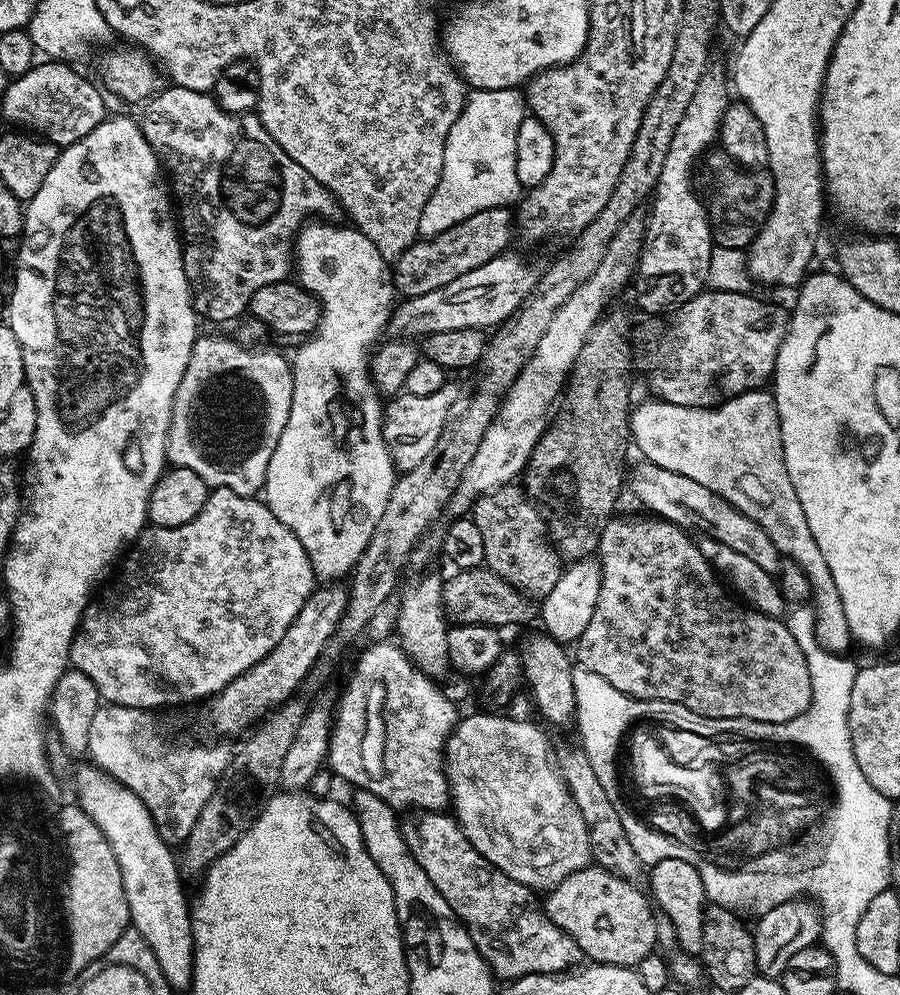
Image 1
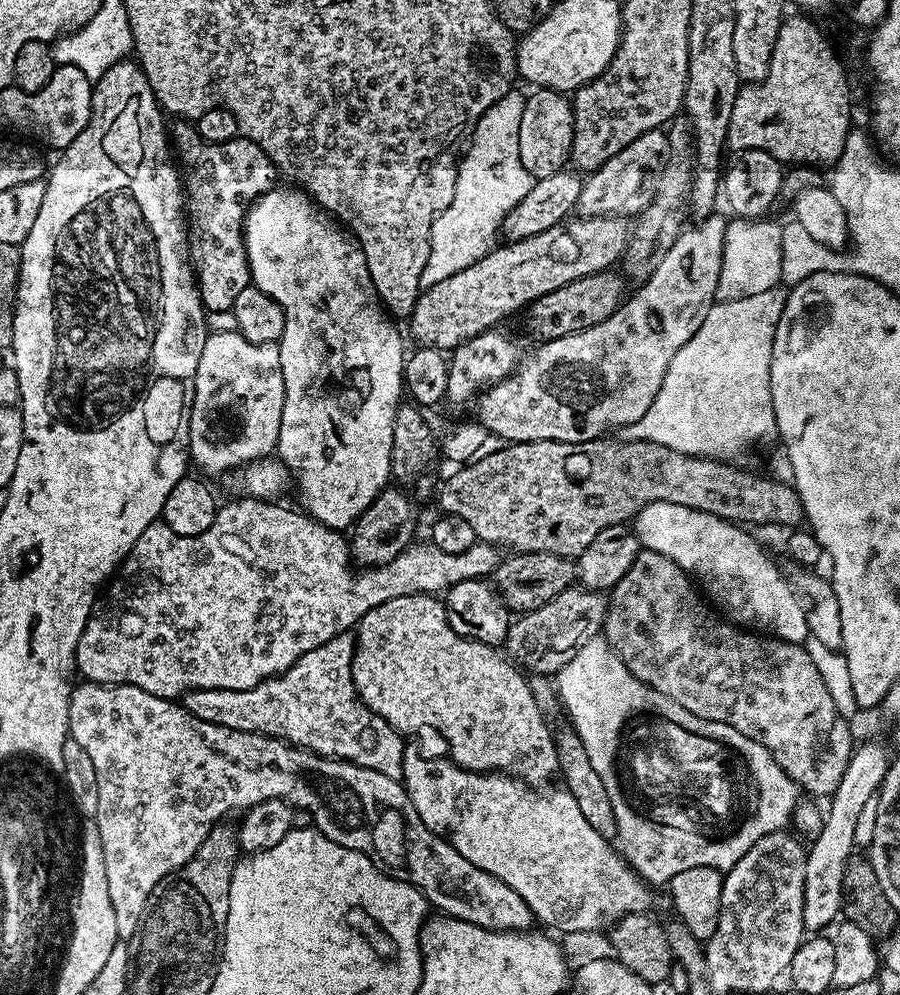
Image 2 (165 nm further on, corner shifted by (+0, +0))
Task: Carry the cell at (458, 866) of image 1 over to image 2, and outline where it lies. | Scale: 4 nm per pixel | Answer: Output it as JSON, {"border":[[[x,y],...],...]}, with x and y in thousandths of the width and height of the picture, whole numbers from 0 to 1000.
{"border":[[[86,686],[80,692],[79,702],[76,703],[76,738],[78,743],[87,746],[87,750],[91,750],[91,754],[96,754],[100,767],[104,769],[104,782],[109,782],[109,814],[106,823],[109,830],[109,842],[113,842],[113,858],[118,862],[118,886],[122,889],[122,907],[127,907],[127,924],[131,930],[134,946],[142,947],[150,942],[151,933],[156,930],[156,920],[159,919],[160,910],[164,907],[164,899],[173,893],[176,886],[183,884],[191,876],[197,876],[213,861],[216,854],[220,854],[220,850],[224,850],[229,838],[233,838],[238,829],[253,822],[257,816],[270,817],[287,807],[296,806],[297,803],[316,804],[329,814],[339,812],[347,819],[346,827],[358,838],[362,838],[362,842],[367,842],[367,846],[376,846],[376,850],[398,854],[410,860],[417,868],[426,869],[432,877],[452,884],[476,904],[477,910],[481,914],[489,913],[484,915],[494,921],[502,921],[507,925],[517,925],[527,931],[536,931],[540,935],[550,937],[586,937],[592,932],[593,922],[589,911],[584,911],[584,907],[580,907],[580,903],[576,903],[576,898],[571,898],[571,894],[567,894],[567,890],[562,890],[562,886],[540,878],[540,874],[527,870],[527,866],[518,866],[518,862],[513,862],[513,858],[509,858],[509,854],[504,854],[504,850],[500,850],[487,838],[479,836],[469,826],[469,822],[464,822],[464,814],[460,814],[460,806],[456,806],[448,787],[420,774],[388,768],[384,764],[353,760],[340,752],[330,752],[328,748],[322,748],[310,740],[292,740],[289,736],[256,734],[246,728],[224,726],[224,722],[216,722],[216,718],[207,715],[203,707],[181,704],[178,699],[172,699],[153,689],[143,687]]]}

